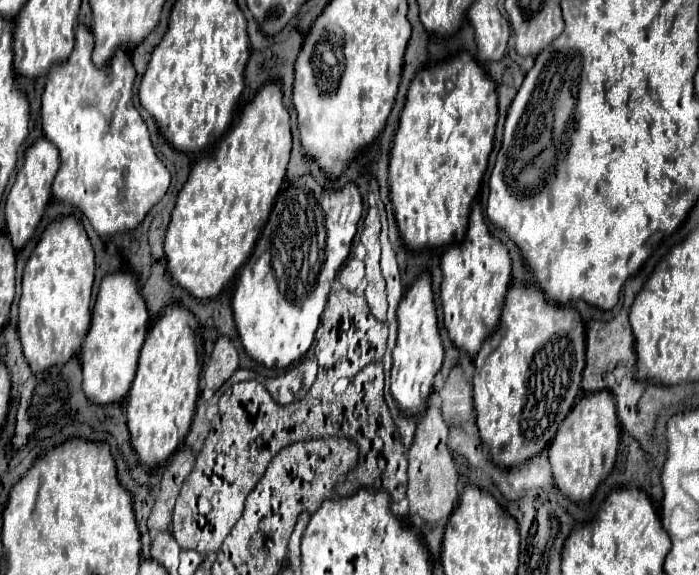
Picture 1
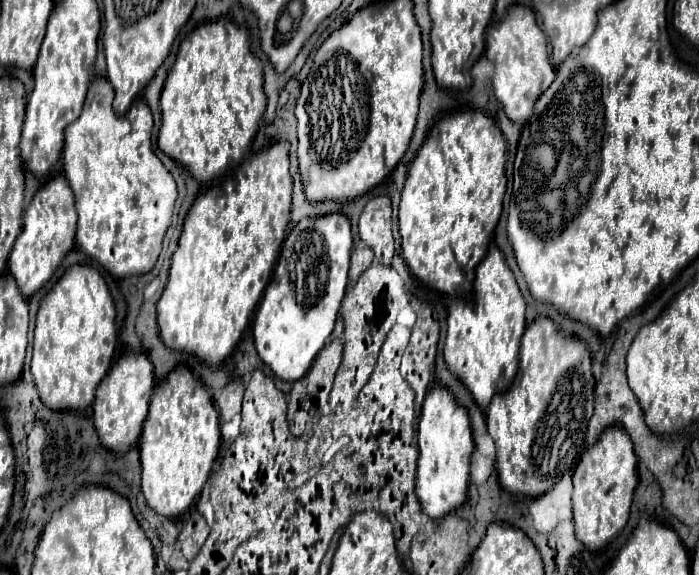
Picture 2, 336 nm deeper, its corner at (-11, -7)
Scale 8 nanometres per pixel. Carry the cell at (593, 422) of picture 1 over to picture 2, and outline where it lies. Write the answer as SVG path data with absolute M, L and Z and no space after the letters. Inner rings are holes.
M620 426L604 430L604 434L600 434L600 438L580 456L572 476L574 524L576 538L580 538L580 542L584 542L584 546L588 546L590 550L598 550L608 544L626 526L632 494L638 484L636 464L638 458L634 454L632 440Z

